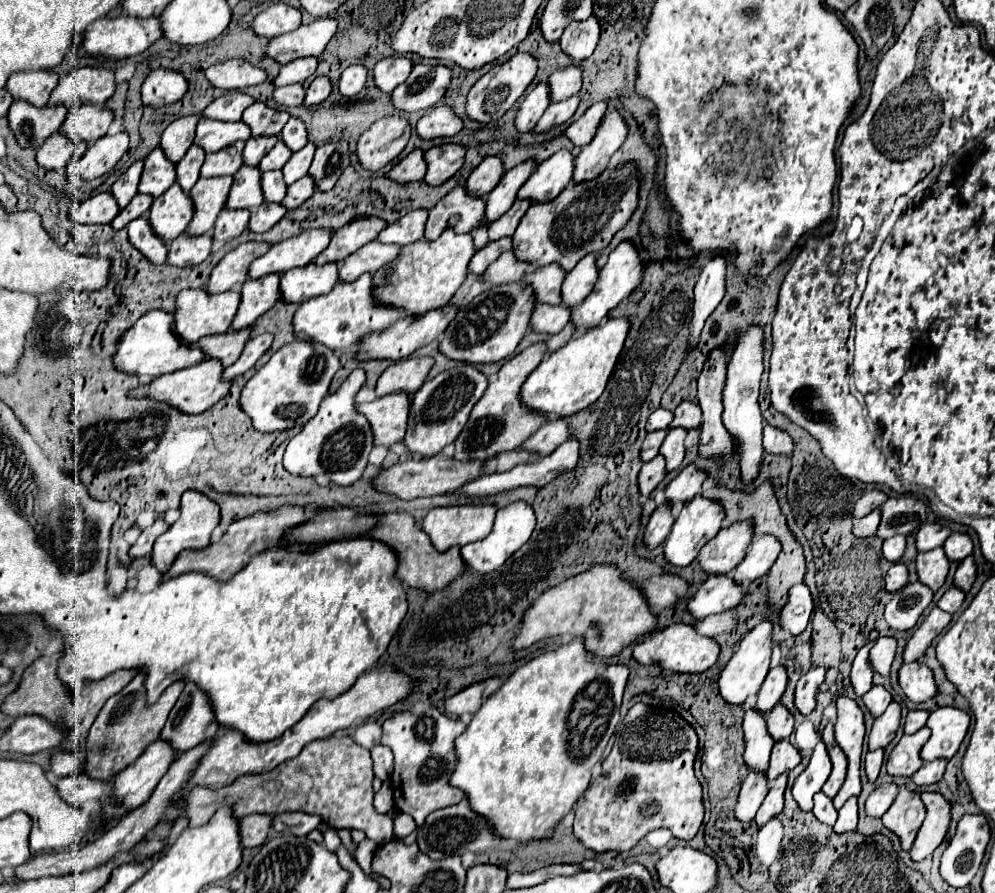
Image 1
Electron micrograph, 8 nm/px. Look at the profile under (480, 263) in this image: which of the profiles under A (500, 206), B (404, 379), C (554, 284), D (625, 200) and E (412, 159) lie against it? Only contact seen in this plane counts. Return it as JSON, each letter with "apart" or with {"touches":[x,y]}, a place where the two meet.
{"A":"apart","B":"apart","C":"apart","D":{"touches":[512,243]},"E":"apart"}

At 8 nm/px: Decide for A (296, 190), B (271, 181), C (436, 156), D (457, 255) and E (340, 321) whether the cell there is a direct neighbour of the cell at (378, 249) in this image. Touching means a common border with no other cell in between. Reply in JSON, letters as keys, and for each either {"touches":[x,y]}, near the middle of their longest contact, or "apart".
{"A":"apart","B":"apart","C":"apart","D":{"touches":[389,261]},"E":{"touches":[355,279]}}

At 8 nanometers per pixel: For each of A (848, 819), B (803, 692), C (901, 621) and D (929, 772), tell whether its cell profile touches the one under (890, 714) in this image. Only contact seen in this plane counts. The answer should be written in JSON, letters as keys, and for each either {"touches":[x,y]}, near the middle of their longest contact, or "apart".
{"A":"apart","B":"apart","C":"apart","D":"apart"}

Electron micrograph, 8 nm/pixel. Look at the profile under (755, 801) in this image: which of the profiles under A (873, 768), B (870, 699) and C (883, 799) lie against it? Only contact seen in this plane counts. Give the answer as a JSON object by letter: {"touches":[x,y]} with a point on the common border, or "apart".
{"A":"apart","B":"apart","C":"apart"}

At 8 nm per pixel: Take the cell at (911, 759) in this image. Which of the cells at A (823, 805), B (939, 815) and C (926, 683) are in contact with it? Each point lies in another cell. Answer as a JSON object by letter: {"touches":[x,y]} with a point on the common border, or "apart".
{"A":"apart","B":"apart","C":"apart"}

